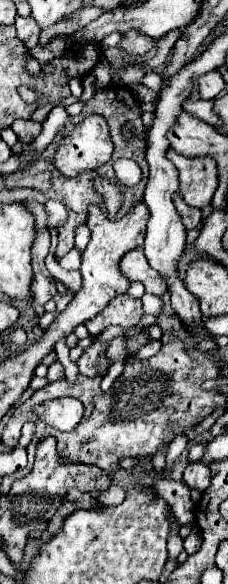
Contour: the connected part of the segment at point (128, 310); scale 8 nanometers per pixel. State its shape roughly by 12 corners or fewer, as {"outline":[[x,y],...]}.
{"outline":[[117,295],[85,327],[97,337],[111,325],[139,325],[141,301]]}

